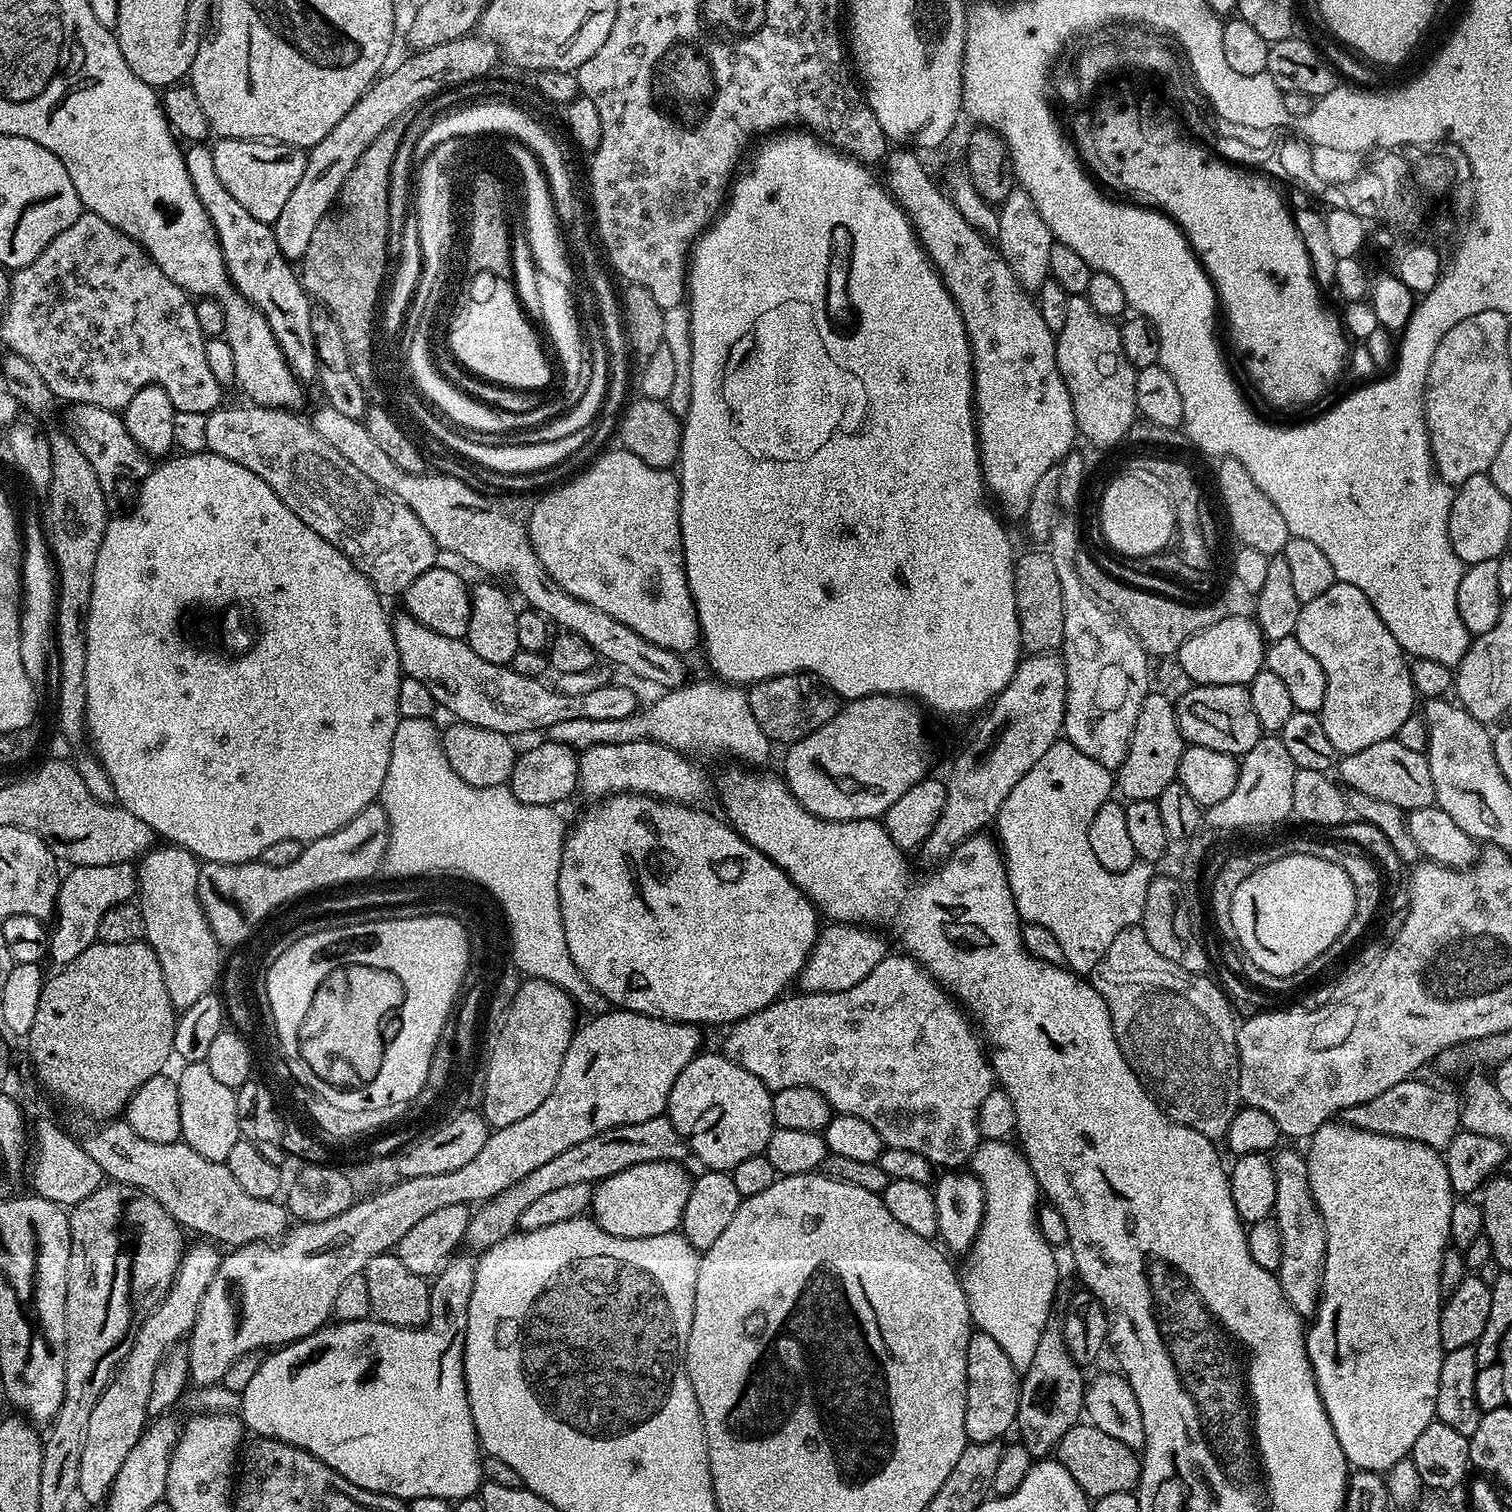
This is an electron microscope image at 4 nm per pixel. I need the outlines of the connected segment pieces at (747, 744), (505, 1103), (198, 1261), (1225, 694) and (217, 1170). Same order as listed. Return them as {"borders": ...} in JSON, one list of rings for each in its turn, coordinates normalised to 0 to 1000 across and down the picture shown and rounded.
{"borders":[[[[476,448],[470,449],[463,450],[461,452],[455,451],[449,456],[450,471],[439,471],[438,464],[434,463],[427,471],[421,470],[411,475],[380,475],[378,478],[369,478],[369,480],[362,481],[362,489],[382,496],[396,492],[432,489],[458,501],[482,500],[484,503],[490,503],[492,507],[507,506],[505,505],[512,492],[507,485],[504,485],[504,480],[501,480],[496,470],[494,457]]],[[[358,648],[349,651],[342,659],[338,674],[336,674],[335,682],[331,683],[329,691],[325,693],[323,698],[323,708],[321,710],[319,726],[319,737],[326,747],[337,745],[337,742],[343,742],[348,739],[348,737],[353,737],[358,729],[366,721],[366,716],[369,716],[369,708],[372,708],[372,700],[374,700],[374,694],[377,694],[378,685],[382,679],[382,665],[378,659],[374,657],[366,649]]],[[[130,822],[132,823],[128,825],[126,823],[122,827],[119,833],[119,841],[114,845],[112,853],[108,861],[94,874],[89,885],[89,890],[86,890],[86,896],[79,901],[77,909],[65,925],[62,935],[60,935],[60,943],[57,943],[57,954],[54,956],[54,968],[52,974],[52,989],[54,993],[56,991],[57,994],[64,996],[71,993],[75,978],[78,978],[78,972],[81,972],[81,967],[83,967],[83,962],[89,959],[89,954],[93,952],[99,941],[98,925],[101,921],[102,906],[104,906],[108,896],[126,882],[131,872],[134,856],[136,856],[136,851],[142,848],[147,828],[142,822]]],[[[792,452],[786,456],[781,463],[777,464],[779,483],[784,493],[798,493],[798,496],[808,496],[808,499],[822,501],[835,486],[825,454],[821,452]]],[[[73,741],[67,743],[66,746],[60,748],[54,753],[54,757],[60,766],[65,769],[69,778],[75,782],[85,783],[88,786],[93,786],[101,791],[109,800],[116,806],[120,813],[125,815],[130,815],[130,818],[137,819],[144,823],[159,825],[161,823],[171,823],[173,821],[183,821],[187,818],[192,812],[190,800],[187,796],[183,794],[167,792],[160,784],[155,781],[155,776],[152,776],[149,769],[139,769],[134,766],[121,754],[115,756],[99,755],[89,750],[83,741]]]]}

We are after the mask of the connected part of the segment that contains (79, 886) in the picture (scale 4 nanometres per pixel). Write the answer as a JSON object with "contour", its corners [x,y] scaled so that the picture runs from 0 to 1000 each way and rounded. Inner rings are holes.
{"contour":[[[87,571],[73,571],[73,573],[48,573],[48,577],[42,580],[37,592],[37,603],[32,621],[32,632],[42,639],[49,636],[54,628],[64,624],[63,610],[73,602],[79,598],[85,597],[91,592],[90,574]]]}

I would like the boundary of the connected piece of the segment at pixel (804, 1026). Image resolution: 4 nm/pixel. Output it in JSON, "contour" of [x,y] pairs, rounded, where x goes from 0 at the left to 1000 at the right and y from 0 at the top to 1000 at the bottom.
{"contour":[[[600,631],[595,632],[585,632],[583,636],[581,636],[581,639],[578,639],[578,642],[575,642],[575,644],[573,644],[573,647],[570,647],[570,649],[567,649],[567,652],[562,652],[562,655],[533,656],[526,657],[526,659],[521,657],[513,661],[509,665],[487,675],[481,681],[481,686],[479,688],[478,696],[488,705],[491,705],[491,708],[496,708],[496,710],[499,710],[499,713],[503,714],[509,721],[522,718],[536,718],[544,724],[554,736],[570,739],[570,742],[575,742],[575,745],[581,747],[581,750],[585,753],[587,759],[604,761],[604,763],[610,763],[610,766],[612,766],[622,774],[635,774],[642,768],[649,756],[648,745],[646,744],[646,740],[649,729],[652,729],[652,725],[657,721],[657,710],[654,699],[652,698],[651,691],[641,670],[634,665],[633,662],[622,653],[622,650],[607,636]]]}

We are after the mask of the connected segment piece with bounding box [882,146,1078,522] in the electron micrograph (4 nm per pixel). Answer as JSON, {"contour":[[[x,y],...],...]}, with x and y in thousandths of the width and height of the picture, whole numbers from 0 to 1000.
{"contour":[[[593,97],[588,100],[587,103],[583,106],[583,111],[587,113],[587,119],[586,123],[590,130],[597,136],[598,140],[600,141],[603,149],[606,152],[606,157],[608,159],[608,162],[614,167],[614,169],[619,175],[619,179],[622,183],[624,185],[625,189],[628,192],[628,194],[632,198],[632,201],[635,204],[635,207],[638,211],[639,216],[639,221],[640,226],[643,229],[643,251],[644,252],[644,269],[646,271],[646,288],[648,290],[648,307],[651,309],[651,319],[653,325],[657,329],[658,333],[661,333],[661,338],[665,342],[672,345],[677,345],[679,337],[681,335],[681,329],[684,327],[684,321],[689,317],[689,313],[692,313],[692,311],[699,309],[704,304],[704,302],[710,298],[711,291],[713,291],[713,284],[712,277],[710,276],[710,269],[708,266],[708,258],[705,258],[705,253],[702,250],[702,247],[700,245],[700,237],[698,236],[698,223],[699,220],[694,218],[694,216],[692,216],[692,212],[688,207],[688,202],[684,198],[683,194],[677,190],[674,188],[673,184],[671,183],[671,179],[664,173],[661,165],[657,163],[657,159],[654,157],[649,155],[647,152],[639,147],[639,144],[636,144],[636,142],[634,139],[632,133],[629,129],[624,124],[619,122],[619,119],[615,114],[611,112],[611,108],[608,106],[609,101],[600,97]]]}

